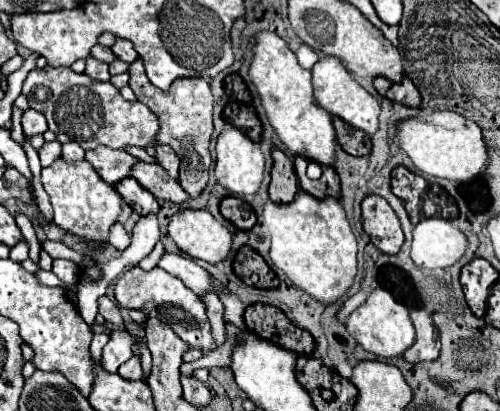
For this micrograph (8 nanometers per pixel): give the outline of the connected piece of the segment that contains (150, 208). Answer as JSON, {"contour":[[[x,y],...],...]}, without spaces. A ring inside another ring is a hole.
{"contour":[[[124,178],[118,182],[118,192],[122,194],[122,200],[136,212],[136,214],[148,214],[148,212],[158,212],[158,202],[156,198],[144,190],[134,178]]]}

